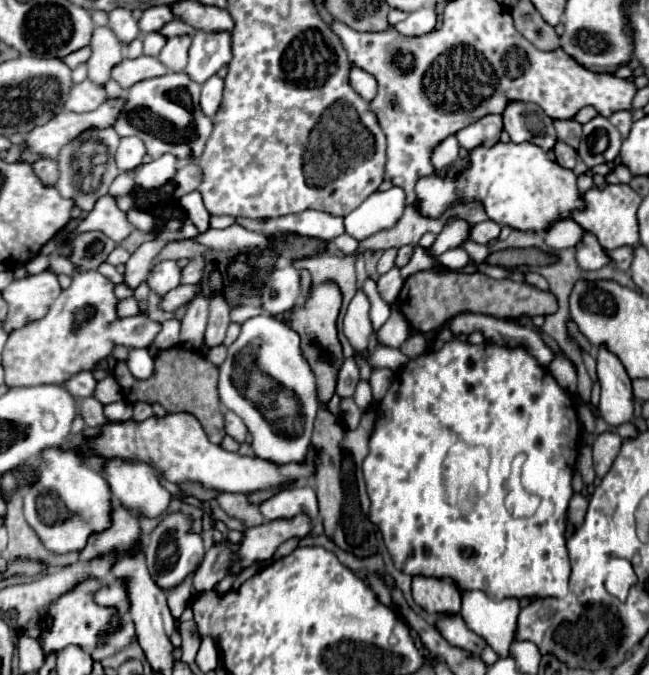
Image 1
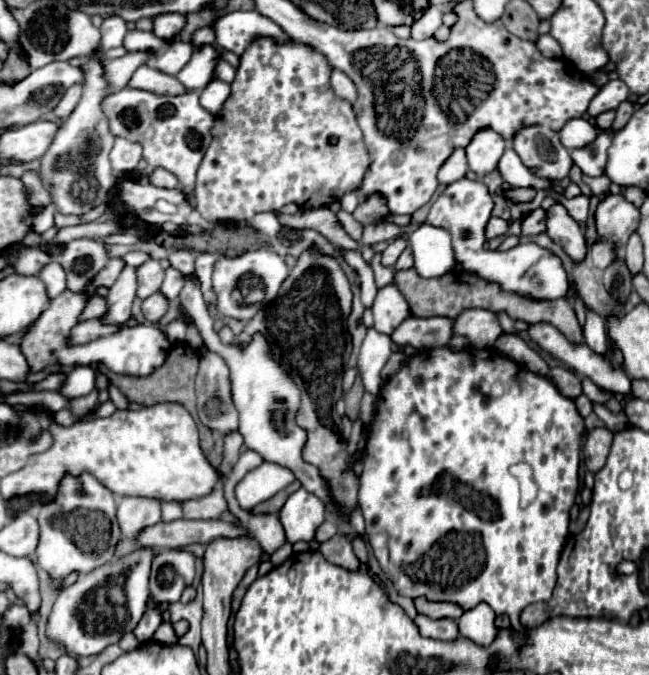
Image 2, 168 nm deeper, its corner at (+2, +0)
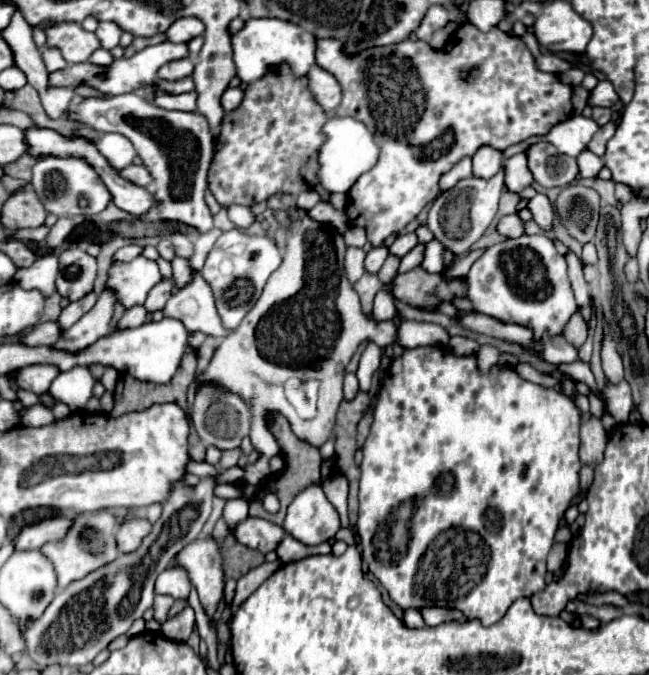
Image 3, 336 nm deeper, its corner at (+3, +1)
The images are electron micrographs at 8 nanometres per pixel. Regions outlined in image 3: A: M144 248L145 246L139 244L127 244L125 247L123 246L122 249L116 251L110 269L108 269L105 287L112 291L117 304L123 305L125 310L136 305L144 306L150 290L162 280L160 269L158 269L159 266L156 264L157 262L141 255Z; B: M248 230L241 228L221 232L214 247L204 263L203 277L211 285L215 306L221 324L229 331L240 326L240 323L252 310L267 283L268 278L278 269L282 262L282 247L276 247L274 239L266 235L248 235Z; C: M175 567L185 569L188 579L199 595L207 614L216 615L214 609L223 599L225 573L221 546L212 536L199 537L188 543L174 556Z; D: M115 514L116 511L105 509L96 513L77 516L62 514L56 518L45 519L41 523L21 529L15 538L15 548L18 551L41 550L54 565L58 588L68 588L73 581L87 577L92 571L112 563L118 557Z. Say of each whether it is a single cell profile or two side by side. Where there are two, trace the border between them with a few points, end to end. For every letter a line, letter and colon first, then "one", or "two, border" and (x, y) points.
A: two, border (140, 255), (130, 260), (113, 260)
B: one
C: one
D: two, border (74, 516), (66, 534), (57, 541), (46, 542), (41, 549)

